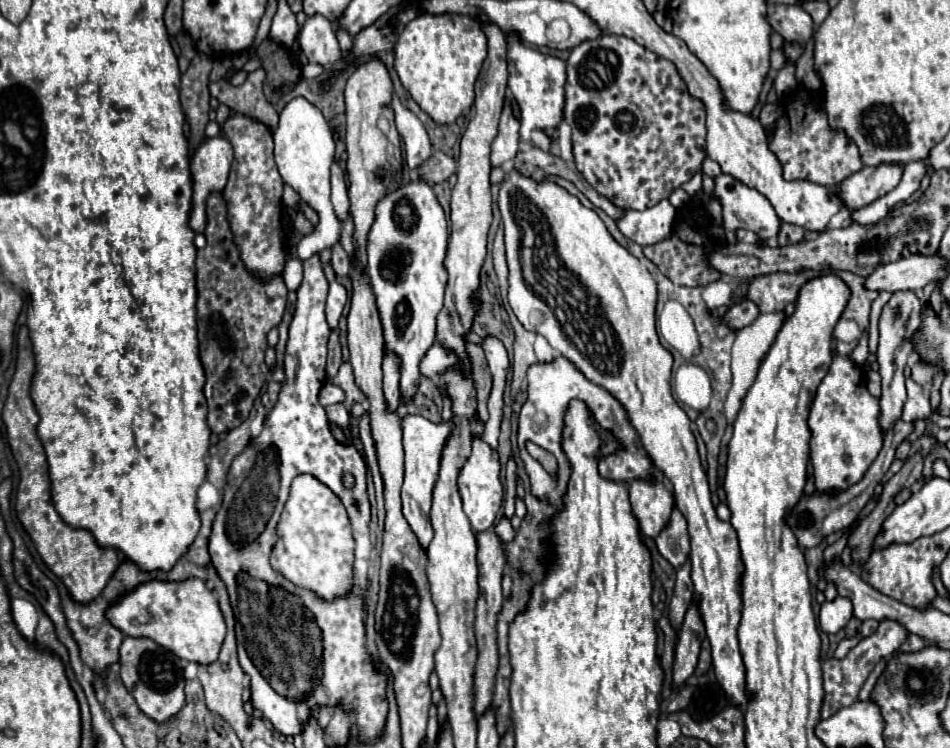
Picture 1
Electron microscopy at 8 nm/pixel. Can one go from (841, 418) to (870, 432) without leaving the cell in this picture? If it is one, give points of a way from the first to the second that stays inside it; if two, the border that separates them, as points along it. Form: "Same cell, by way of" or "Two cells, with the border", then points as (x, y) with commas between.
Same cell, by way of (864, 438)

